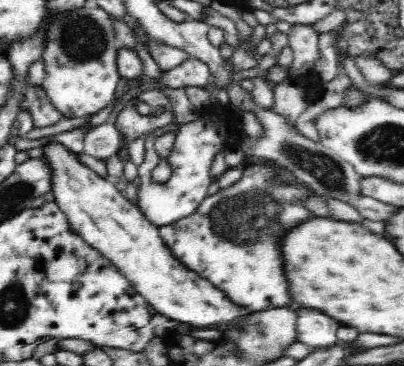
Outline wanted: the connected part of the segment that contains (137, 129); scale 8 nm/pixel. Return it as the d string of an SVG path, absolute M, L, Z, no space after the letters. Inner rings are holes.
M136 97L132 99L116 117L115 126L125 145L128 145L140 135L148 136L158 127L168 126L170 123L175 122L173 111L164 111L156 116L152 116L152 114L141 115L133 106L133 103L137 100Z

